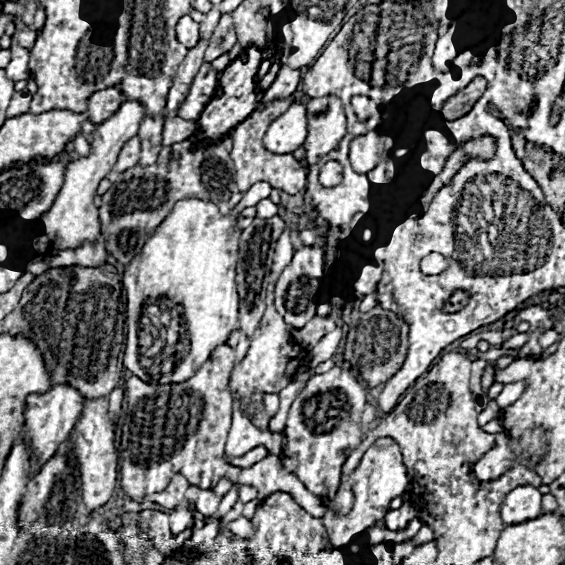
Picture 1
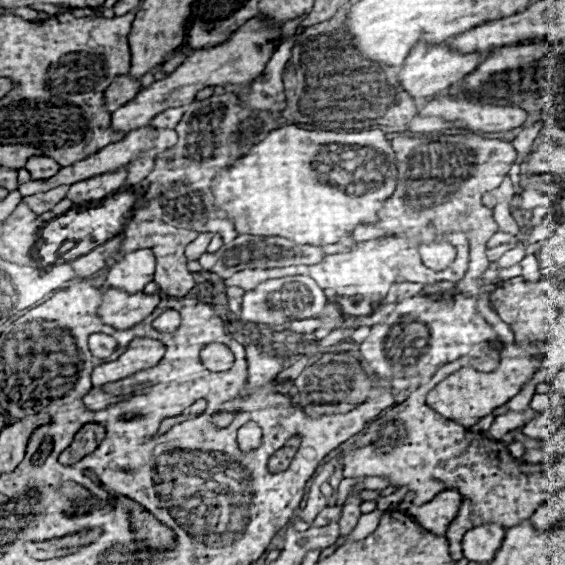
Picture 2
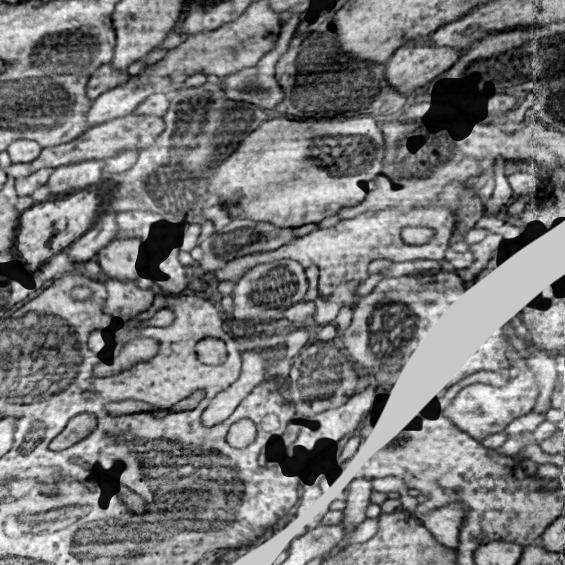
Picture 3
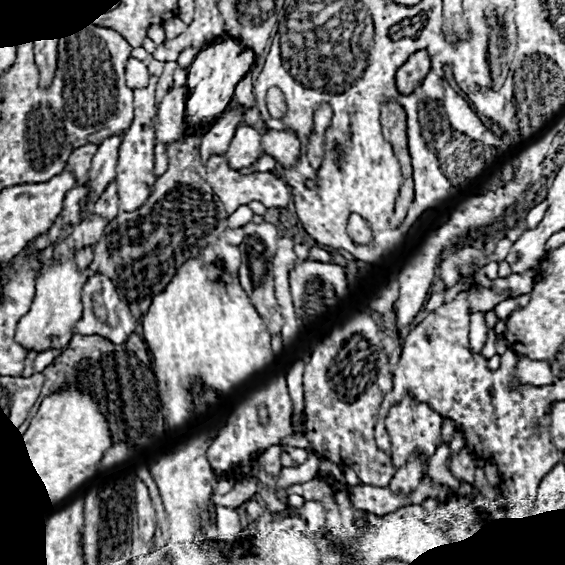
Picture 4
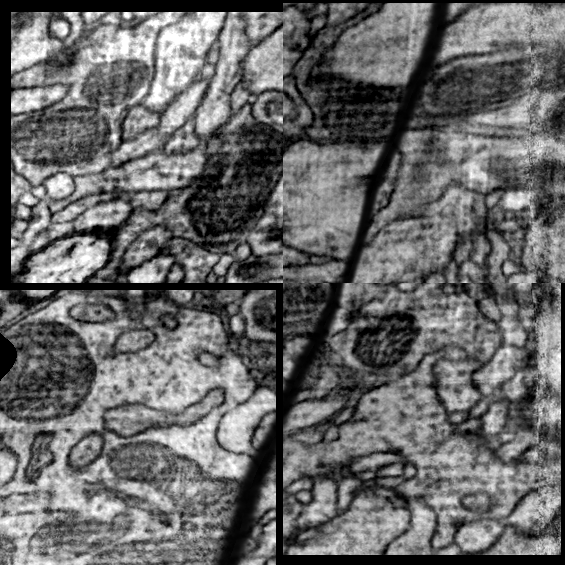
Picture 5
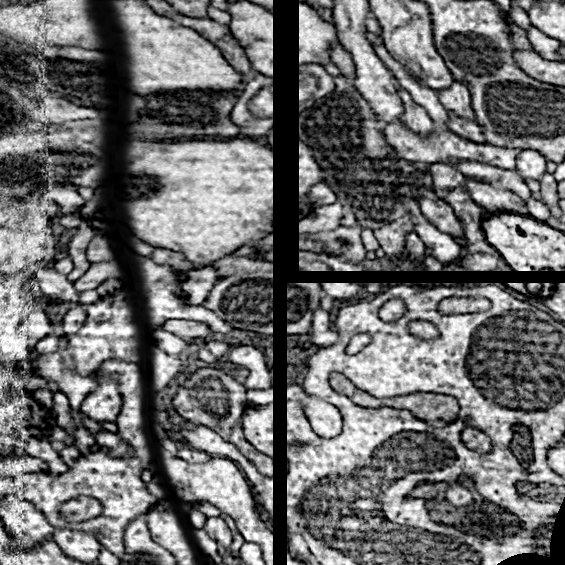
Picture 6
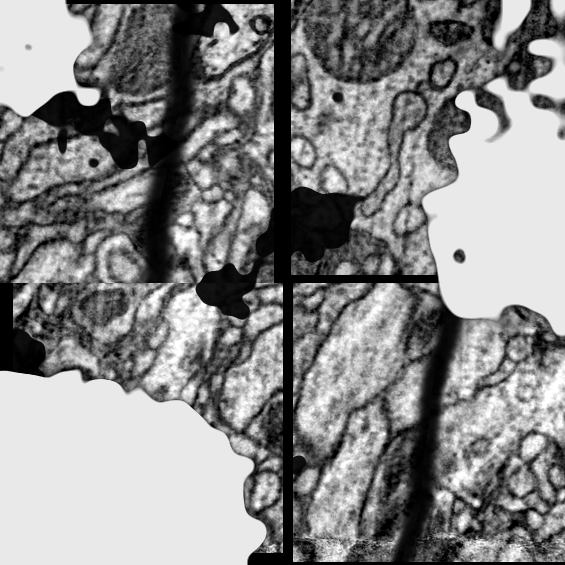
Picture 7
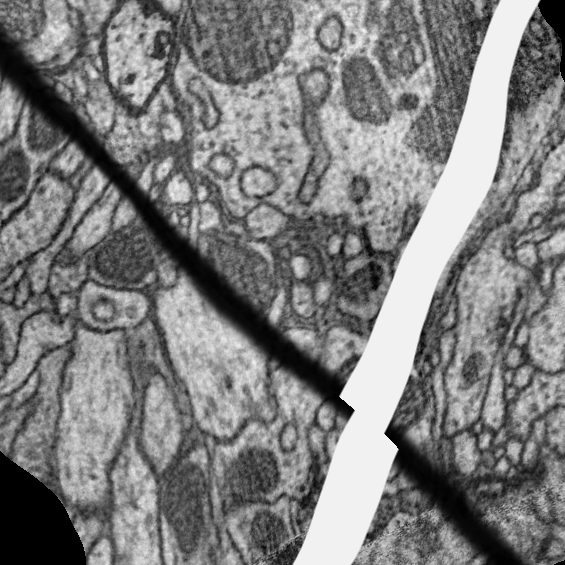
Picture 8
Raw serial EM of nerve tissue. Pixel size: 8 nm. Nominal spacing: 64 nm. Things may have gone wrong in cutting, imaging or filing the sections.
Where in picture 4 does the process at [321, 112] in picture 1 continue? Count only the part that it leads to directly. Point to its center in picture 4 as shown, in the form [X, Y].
[285, 146]

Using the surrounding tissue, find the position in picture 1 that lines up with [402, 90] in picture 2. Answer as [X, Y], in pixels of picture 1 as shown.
[80, 385]

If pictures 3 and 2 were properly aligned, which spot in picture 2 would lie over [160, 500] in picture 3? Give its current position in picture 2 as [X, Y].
[176, 517]

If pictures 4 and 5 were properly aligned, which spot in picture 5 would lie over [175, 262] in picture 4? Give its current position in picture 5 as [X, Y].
[259, 193]

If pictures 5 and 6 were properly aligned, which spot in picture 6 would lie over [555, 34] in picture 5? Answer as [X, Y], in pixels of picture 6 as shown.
[18, 29]

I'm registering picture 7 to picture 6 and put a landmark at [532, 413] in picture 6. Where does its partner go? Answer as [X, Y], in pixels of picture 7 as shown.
[417, 21]

